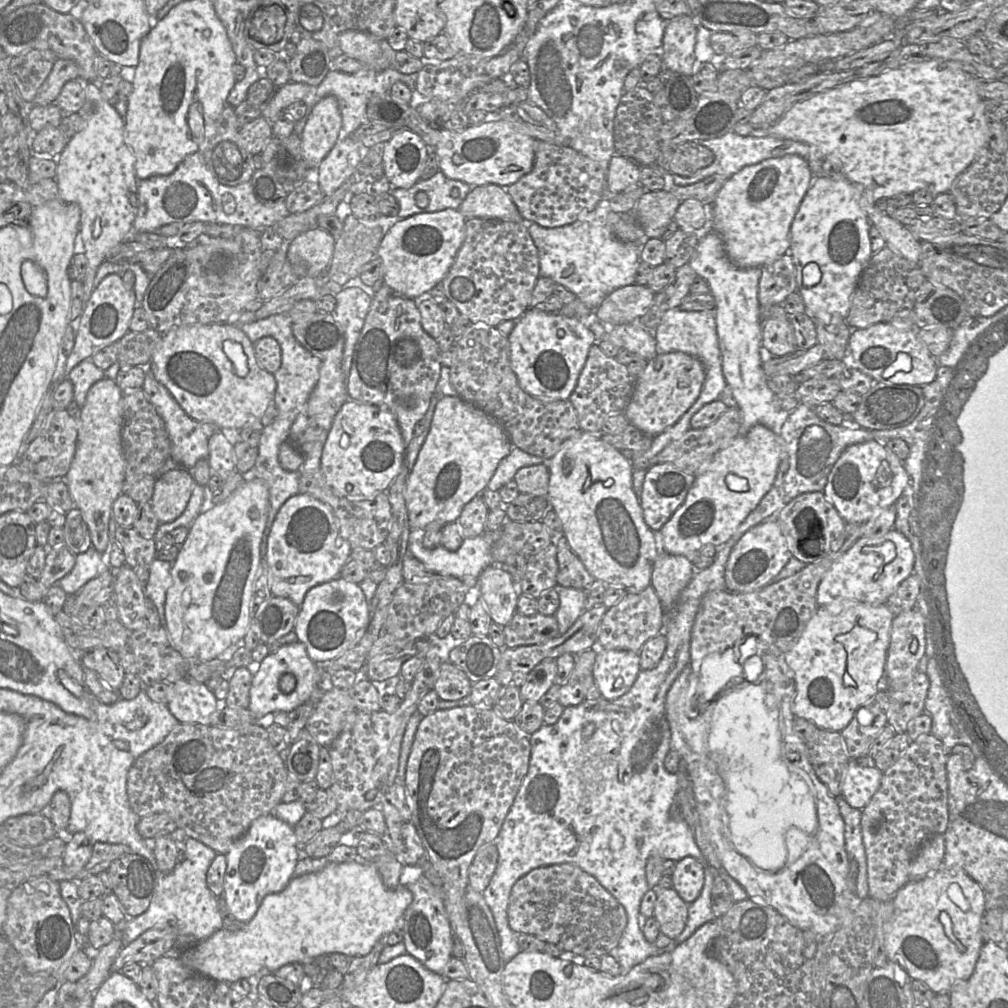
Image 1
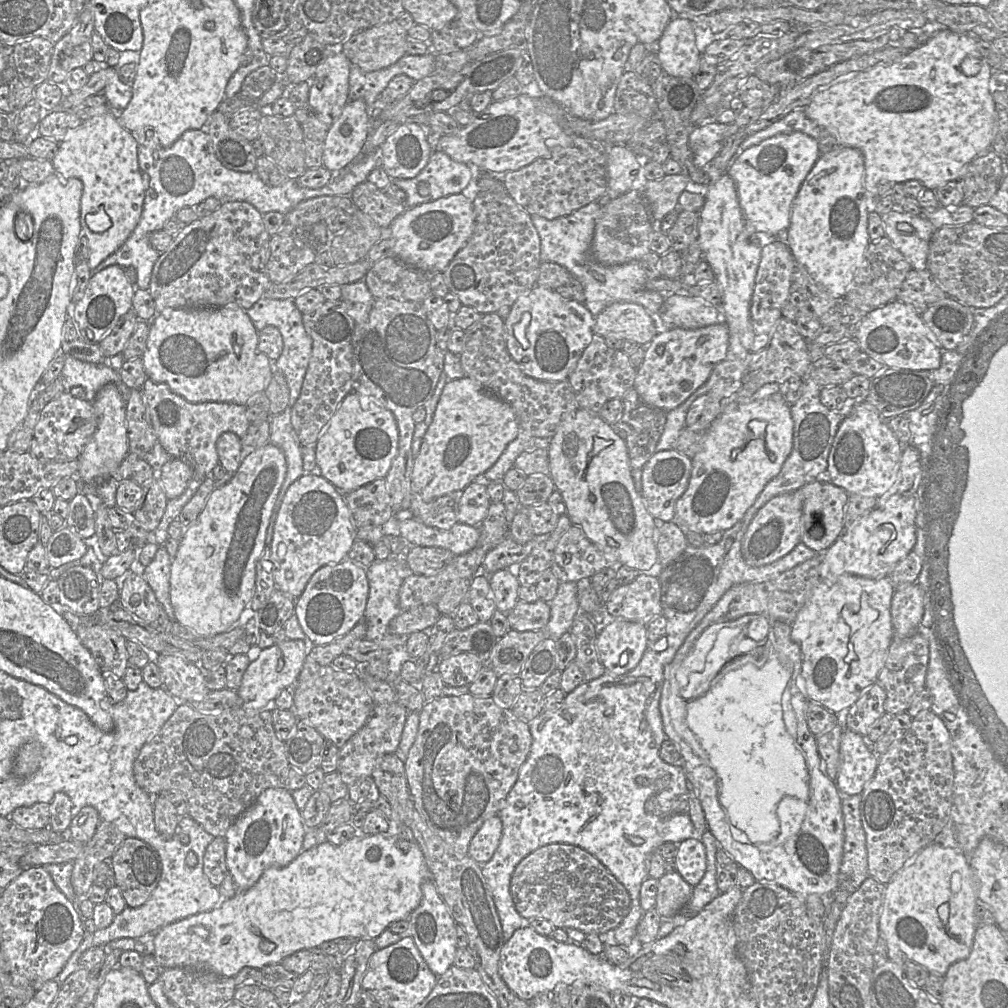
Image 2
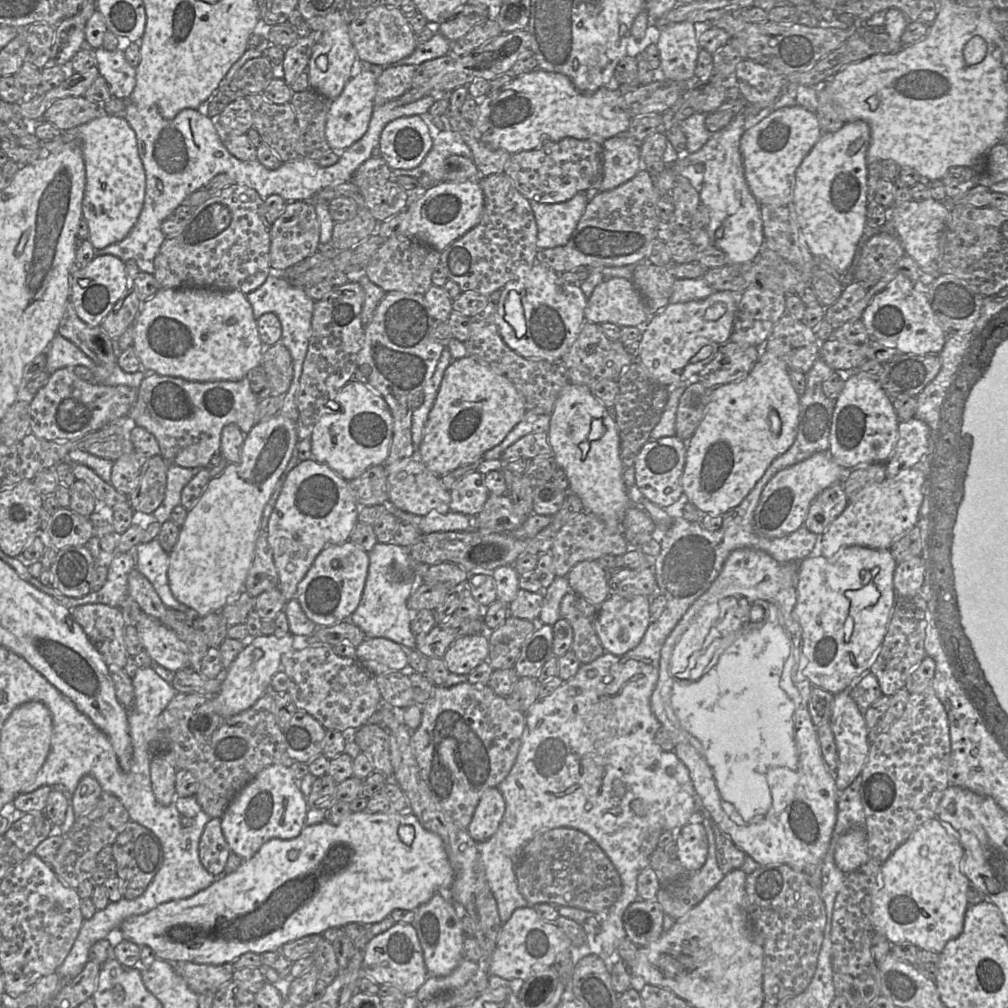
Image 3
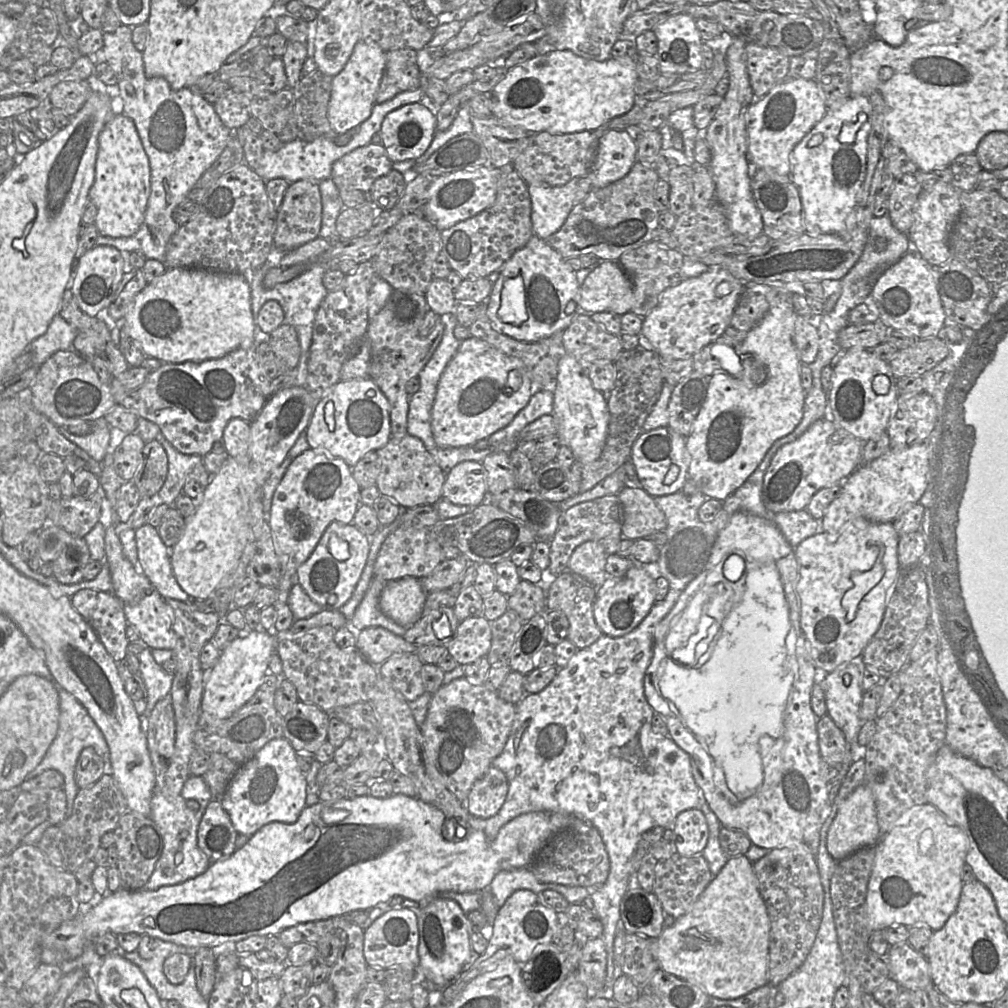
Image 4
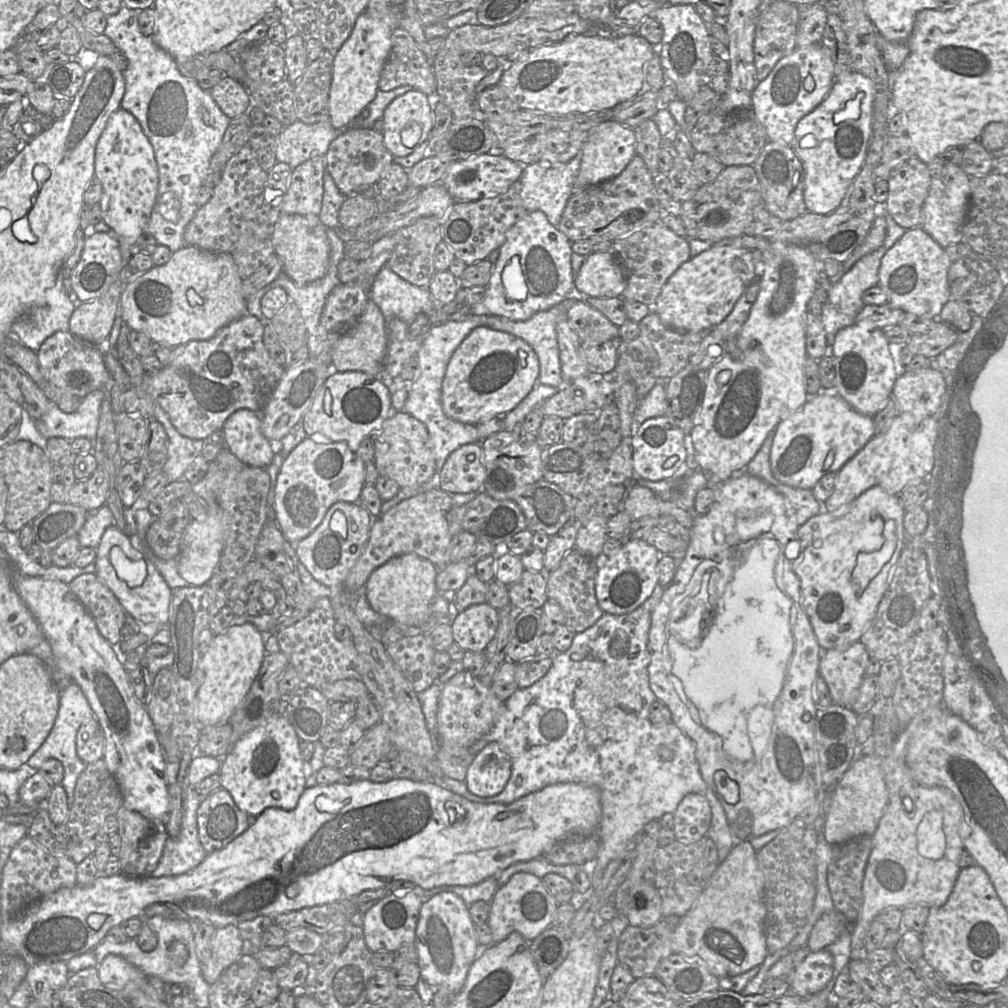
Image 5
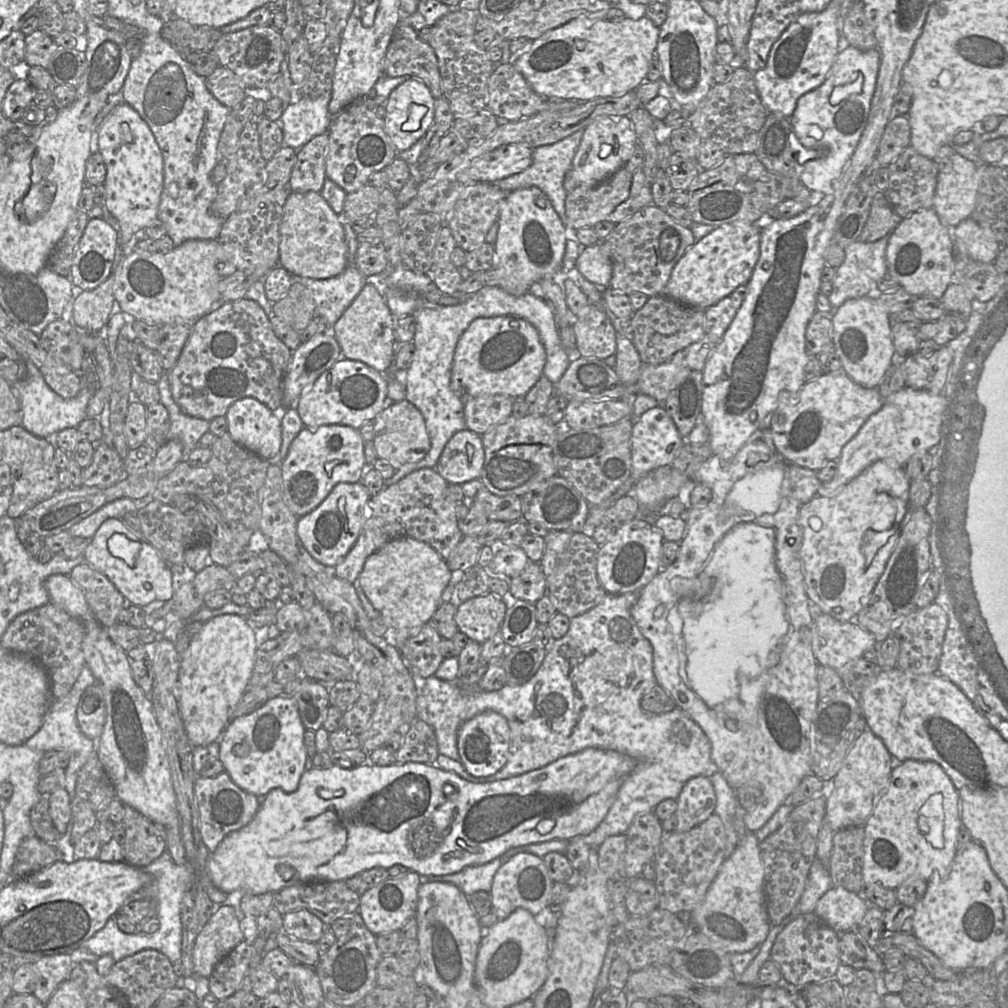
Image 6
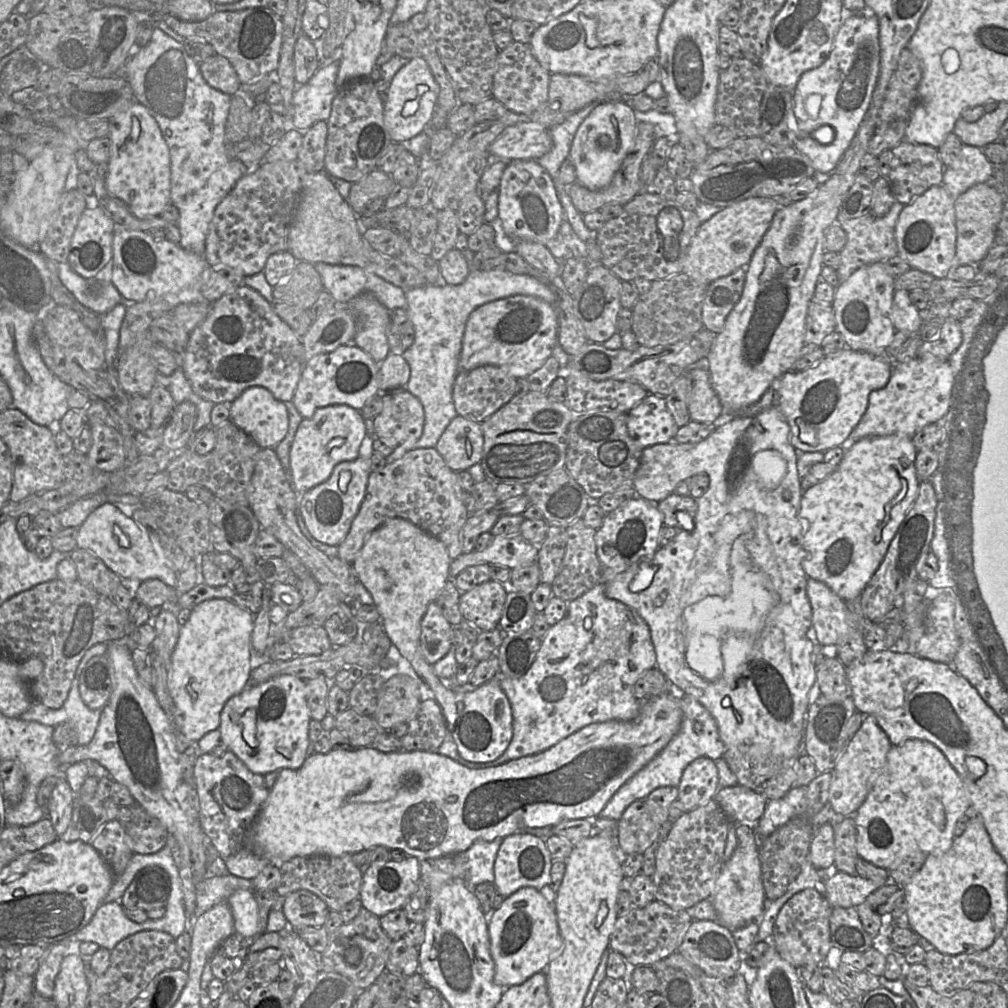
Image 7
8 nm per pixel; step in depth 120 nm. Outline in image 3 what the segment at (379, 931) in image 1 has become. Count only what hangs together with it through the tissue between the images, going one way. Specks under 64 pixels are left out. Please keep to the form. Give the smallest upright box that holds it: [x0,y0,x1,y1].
[119,810,454,964]

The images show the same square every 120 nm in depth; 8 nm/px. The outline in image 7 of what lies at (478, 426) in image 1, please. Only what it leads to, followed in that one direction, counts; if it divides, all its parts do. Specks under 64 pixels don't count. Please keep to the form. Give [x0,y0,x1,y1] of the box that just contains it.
[459,295,558,379]

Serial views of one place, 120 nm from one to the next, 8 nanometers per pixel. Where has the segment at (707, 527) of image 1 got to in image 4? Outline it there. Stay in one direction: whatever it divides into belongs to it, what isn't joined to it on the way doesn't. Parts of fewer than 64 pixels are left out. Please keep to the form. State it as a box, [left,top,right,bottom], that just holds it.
[686,291,806,502]

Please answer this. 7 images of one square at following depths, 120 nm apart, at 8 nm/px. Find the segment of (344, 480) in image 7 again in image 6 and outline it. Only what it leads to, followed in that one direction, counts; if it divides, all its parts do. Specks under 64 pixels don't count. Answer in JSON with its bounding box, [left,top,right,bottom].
[297,481,369,567]

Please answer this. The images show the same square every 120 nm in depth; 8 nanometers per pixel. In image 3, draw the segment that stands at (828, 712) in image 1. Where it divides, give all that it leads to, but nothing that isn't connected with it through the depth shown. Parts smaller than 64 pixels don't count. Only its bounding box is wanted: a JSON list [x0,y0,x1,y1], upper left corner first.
[795,546,896,695]

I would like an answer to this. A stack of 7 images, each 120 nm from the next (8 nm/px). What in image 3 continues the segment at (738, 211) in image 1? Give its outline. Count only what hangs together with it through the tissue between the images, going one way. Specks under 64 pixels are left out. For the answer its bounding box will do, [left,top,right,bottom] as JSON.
[741,105,821,206]

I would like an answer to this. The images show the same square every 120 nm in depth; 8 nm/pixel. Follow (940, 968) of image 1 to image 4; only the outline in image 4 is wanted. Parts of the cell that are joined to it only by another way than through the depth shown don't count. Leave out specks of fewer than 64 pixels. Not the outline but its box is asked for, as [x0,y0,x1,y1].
[866,803,968,936]

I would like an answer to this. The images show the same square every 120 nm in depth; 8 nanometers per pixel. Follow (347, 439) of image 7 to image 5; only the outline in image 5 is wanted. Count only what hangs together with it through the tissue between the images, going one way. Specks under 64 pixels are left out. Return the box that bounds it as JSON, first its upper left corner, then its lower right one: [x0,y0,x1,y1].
[275,437,365,545]

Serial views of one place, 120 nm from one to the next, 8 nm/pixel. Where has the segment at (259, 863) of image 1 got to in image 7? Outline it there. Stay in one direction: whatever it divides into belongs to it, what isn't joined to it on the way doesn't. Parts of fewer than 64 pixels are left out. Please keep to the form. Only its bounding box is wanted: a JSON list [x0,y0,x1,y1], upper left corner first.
[219,675,310,776]

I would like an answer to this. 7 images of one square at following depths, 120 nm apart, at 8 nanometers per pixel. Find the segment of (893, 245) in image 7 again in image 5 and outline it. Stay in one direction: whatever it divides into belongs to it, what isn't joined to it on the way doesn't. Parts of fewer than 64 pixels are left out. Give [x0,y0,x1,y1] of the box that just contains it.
[820,203,906,353]

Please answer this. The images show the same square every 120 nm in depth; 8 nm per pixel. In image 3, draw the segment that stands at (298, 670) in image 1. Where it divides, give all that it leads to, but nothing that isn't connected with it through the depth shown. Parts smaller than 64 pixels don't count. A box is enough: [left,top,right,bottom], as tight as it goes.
[212,633,294,717]

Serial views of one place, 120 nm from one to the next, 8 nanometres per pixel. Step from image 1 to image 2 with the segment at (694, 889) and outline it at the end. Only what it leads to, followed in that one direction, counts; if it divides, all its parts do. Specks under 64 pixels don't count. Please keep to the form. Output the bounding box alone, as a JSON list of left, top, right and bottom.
[676,838,706,887]

